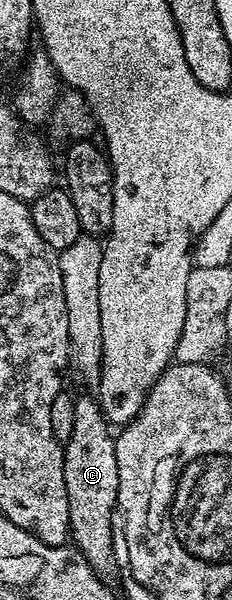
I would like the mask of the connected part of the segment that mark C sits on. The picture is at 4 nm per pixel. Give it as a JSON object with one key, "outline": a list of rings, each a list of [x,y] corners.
{"outline":[[[77,395],[74,400],[74,430],[64,444],[64,477],[66,478],[66,498],[70,502],[70,522],[68,531],[71,543],[77,552],[81,552],[86,562],[97,576],[108,578],[116,568],[116,544],[112,541],[112,516],[117,515],[118,498],[118,458],[113,429],[100,412],[99,403],[91,395]]]}

